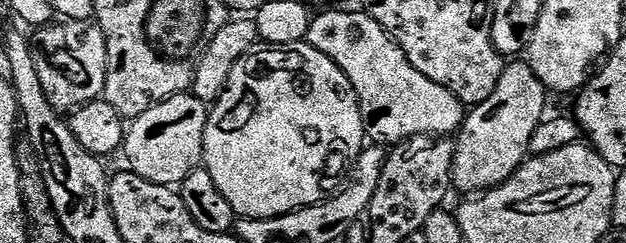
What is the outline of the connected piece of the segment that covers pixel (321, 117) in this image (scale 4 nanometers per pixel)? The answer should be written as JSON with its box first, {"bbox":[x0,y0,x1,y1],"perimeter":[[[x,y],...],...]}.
{"bbox":[202,42,366,220],"perimeter":[[[305,42],[289,46],[266,46],[263,49],[263,52],[251,51],[241,60],[237,60],[233,68],[229,69],[230,77],[222,92],[222,97],[212,105],[206,118],[204,150],[202,151],[202,164],[206,171],[212,174],[212,182],[216,182],[220,194],[224,194],[224,198],[228,198],[235,214],[252,220],[282,216],[285,212],[295,212],[297,208],[322,203],[327,194],[333,193],[339,187],[338,179],[342,175],[345,177],[351,171],[354,161],[362,153],[366,140],[366,132],[362,129],[362,111],[358,105],[352,82],[348,82],[344,70],[340,70],[340,66],[336,66],[336,62],[332,62],[332,58],[320,54],[320,50],[316,50]]]}

